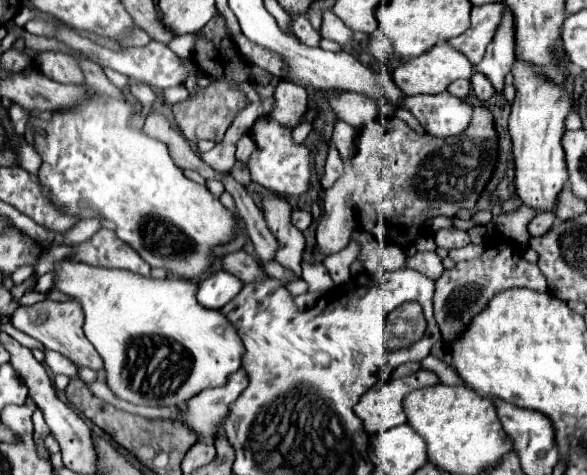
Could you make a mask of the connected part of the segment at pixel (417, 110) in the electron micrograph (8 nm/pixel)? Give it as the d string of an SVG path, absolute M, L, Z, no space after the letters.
M450 92L434 96L406 96L398 106L410 110L422 128L438 138L460 136L472 120L472 106Z

